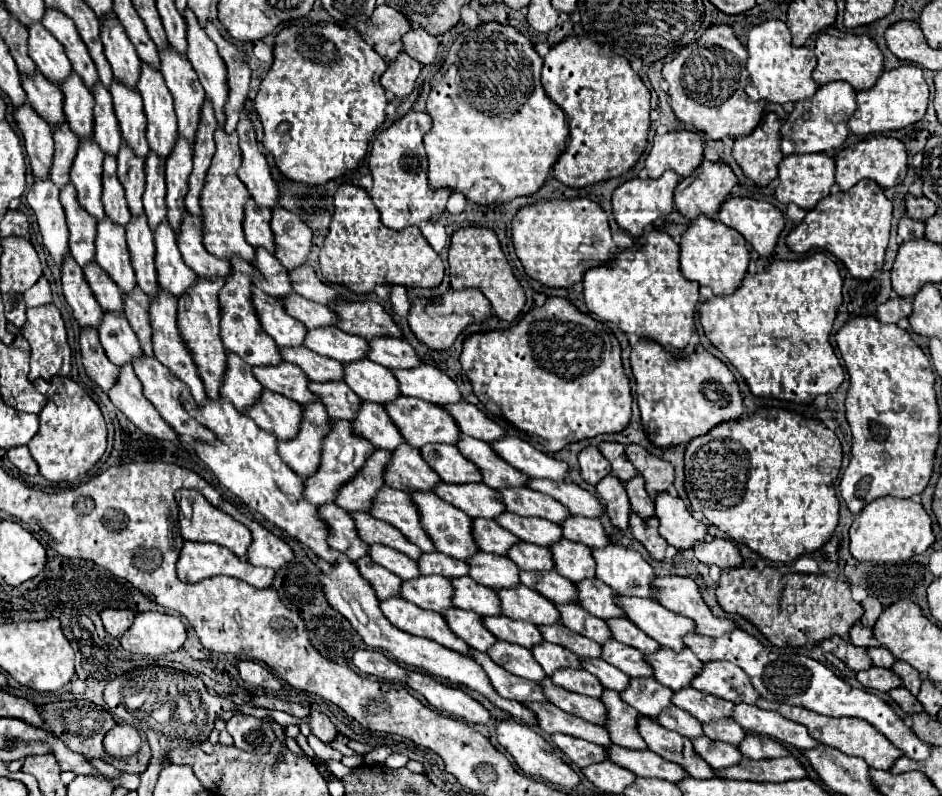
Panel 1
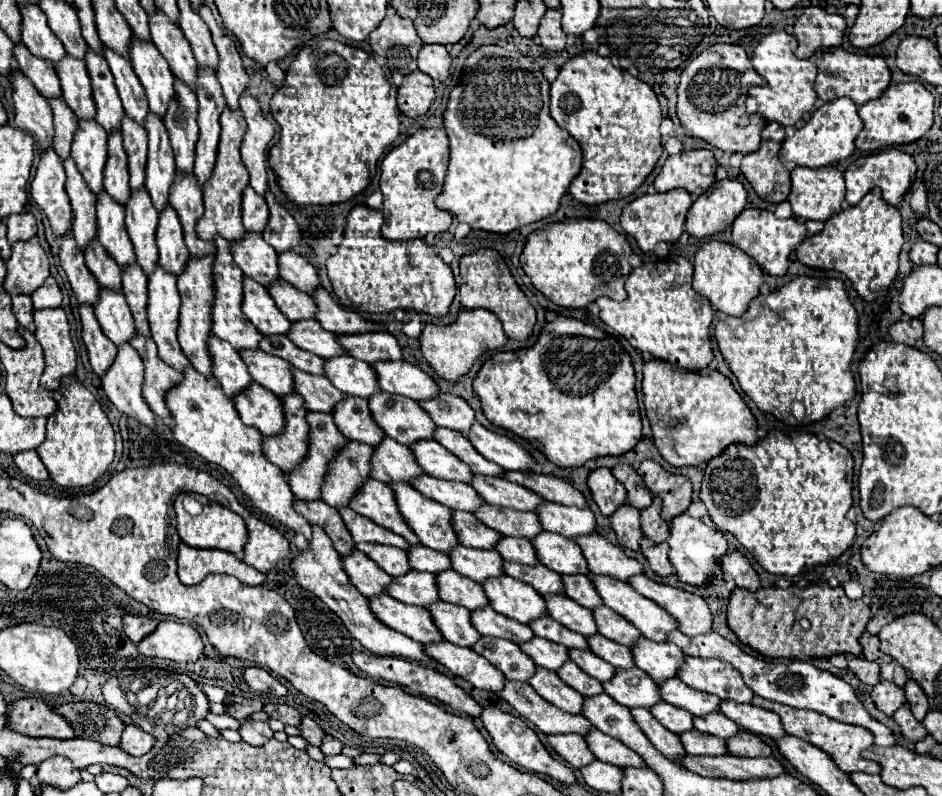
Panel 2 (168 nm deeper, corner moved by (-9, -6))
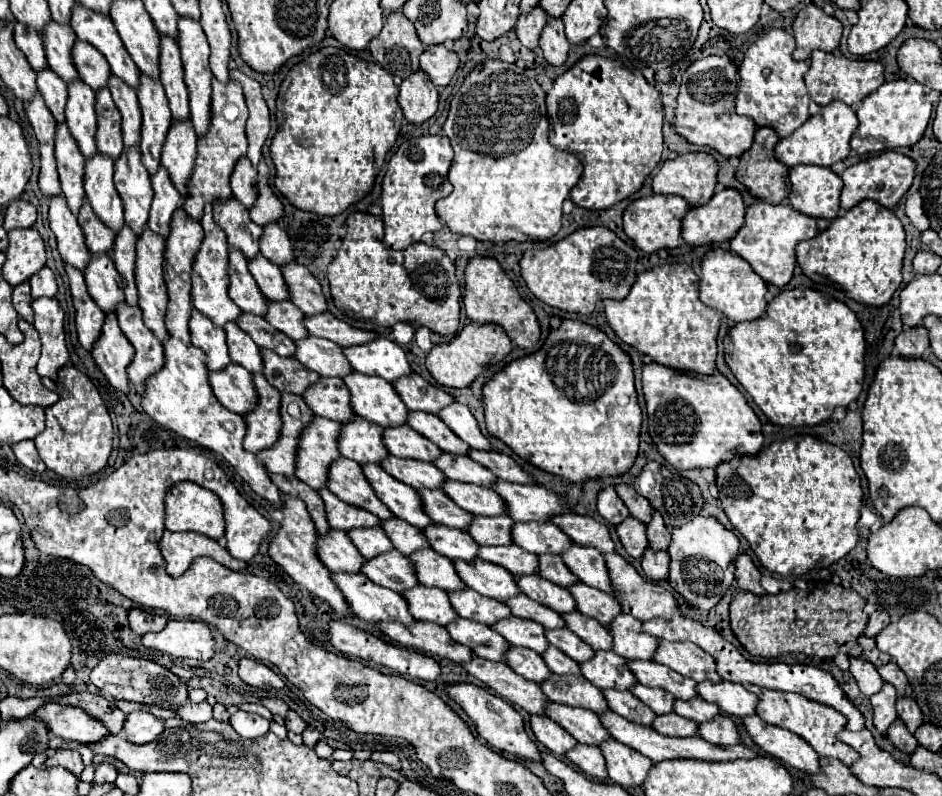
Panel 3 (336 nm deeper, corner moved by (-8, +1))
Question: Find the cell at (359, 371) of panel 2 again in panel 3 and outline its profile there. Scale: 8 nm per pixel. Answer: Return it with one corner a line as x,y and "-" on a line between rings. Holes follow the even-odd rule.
306,337
296,341
296,359
308,369
316,371
320,377
342,379
354,373
354,367
350,367
350,361
346,361
342,347
328,339

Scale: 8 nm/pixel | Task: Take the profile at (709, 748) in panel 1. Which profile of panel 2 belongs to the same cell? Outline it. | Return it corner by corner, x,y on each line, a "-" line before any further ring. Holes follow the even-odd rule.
695,728
687,730
687,732
681,732
679,738
681,738
681,744
683,744
687,754
693,754
693,756
703,756
703,754
721,756
721,754
727,754
727,748
725,748
721,738
711,736
711,734
703,734

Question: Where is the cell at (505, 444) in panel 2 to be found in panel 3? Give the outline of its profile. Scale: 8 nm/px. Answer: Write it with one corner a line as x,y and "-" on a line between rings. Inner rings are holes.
452,403
446,409
442,409
438,413
438,417
464,441
468,443
472,449
478,451
492,451
490,441
480,433
478,421
474,419
474,415
470,413
470,409
466,405
460,403

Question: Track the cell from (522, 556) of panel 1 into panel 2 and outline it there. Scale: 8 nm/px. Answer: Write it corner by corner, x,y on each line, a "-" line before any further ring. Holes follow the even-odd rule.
503,536
495,544
495,550
499,552
499,556
503,560
509,560
509,562
519,562
519,564
527,564
527,566
539,564
539,560
535,556
535,548
533,548
533,544
527,538

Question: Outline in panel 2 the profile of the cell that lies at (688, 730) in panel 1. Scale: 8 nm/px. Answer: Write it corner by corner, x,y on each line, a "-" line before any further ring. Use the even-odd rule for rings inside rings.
659,700
653,708
651,708
651,714
671,732
685,732
685,730
691,730
693,728
693,716
683,710
683,708
675,708
673,704
665,702
665,700

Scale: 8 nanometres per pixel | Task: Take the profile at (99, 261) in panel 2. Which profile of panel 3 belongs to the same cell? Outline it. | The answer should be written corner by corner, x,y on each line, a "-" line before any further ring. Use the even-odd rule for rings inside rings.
88,203
82,205
80,215
78,215
78,225
82,227
84,235
86,235
86,245
88,251
92,255
110,255
112,247
114,247
114,239
116,235
112,233
112,229
108,229
92,211
92,207

